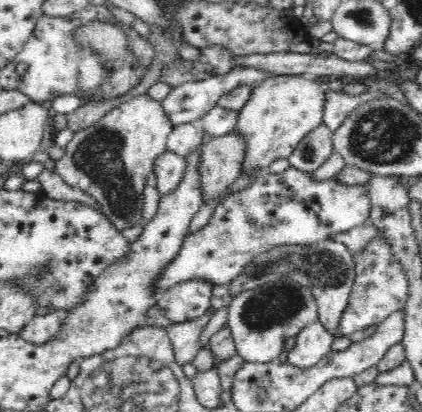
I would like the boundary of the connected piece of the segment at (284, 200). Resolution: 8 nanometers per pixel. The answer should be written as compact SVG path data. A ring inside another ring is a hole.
M290 166L281 173L262 171L244 191L225 197L216 206L209 223L192 234L188 234L182 249L170 261L160 275L156 288L158 292L167 290L177 283L202 278L210 284L227 286L234 281L254 256L270 251L273 247L283 245L312 245L328 240L337 233L369 223L371 208L368 191L363 185L344 185L334 179L316 181L309 172Z

